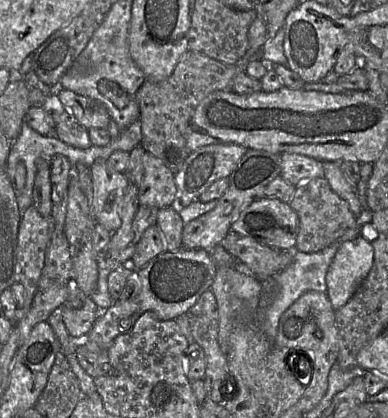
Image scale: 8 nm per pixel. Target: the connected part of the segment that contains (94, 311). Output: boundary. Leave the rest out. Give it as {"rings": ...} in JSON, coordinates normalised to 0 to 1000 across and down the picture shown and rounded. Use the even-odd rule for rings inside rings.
{"rings":[[[224,711],[204,739],[170,732],[155,732],[147,739],[155,739],[173,794],[191,813],[219,811],[260,751],[260,739],[235,711]]]}

